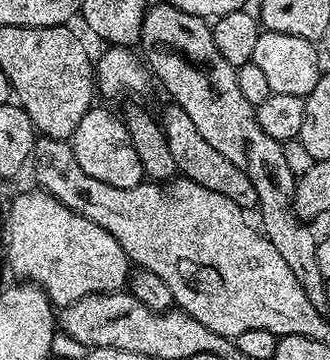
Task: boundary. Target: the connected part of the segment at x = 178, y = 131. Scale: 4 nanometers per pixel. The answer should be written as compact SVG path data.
M168 105L162 115L162 126L166 133L166 141L170 145L170 157L174 157L174 165L177 172L183 178L192 179L198 185L206 185L206 189L223 191L234 201L241 209L255 208L257 206L254 185L250 185L250 177L238 169L238 165L230 165L222 153L214 150L210 144L202 138L202 133L194 126L194 121L186 117L186 109L175 105Z

